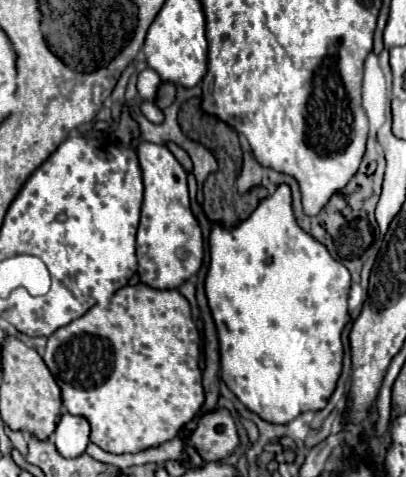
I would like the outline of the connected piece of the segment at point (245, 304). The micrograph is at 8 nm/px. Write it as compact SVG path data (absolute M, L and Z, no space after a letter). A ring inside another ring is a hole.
M280 185L276 193L266 197L238 227L228 231L214 225L210 233L206 297L218 327L222 379L248 411L268 423L286 425L300 413L326 407L342 373L344 347L340 335L350 321L348 291L348 269L332 259L322 243L298 227L288 185ZM266 257L274 257L274 263L266 265Z

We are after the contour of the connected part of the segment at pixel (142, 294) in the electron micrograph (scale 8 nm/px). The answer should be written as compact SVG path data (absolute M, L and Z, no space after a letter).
M144 283L138 285L126 285L120 291L116 291L116 295L112 295L112 299L102 305L98 303L96 307L92 307L88 313L84 313L80 319L74 319L72 323L56 329L46 343L46 353L44 353L44 363L48 365L50 373L54 375L60 391L62 391L62 403L68 409L70 415L82 415L88 419L92 433L90 433L90 441L96 443L98 447L102 447L108 453L138 453L138 451L146 451L148 447L158 447L160 443L166 443L168 439L174 439L180 429L190 423L196 413L200 411L200 407L204 405L204 389L202 389L202 371L200 371L200 333L192 321L192 311L190 305L186 301L186 297L182 297L178 291L158 291L152 289Z

